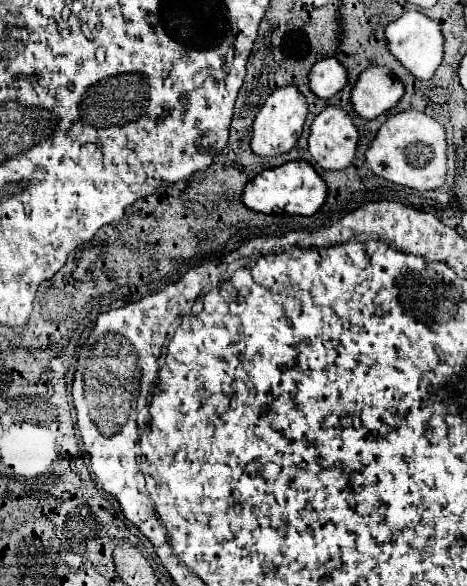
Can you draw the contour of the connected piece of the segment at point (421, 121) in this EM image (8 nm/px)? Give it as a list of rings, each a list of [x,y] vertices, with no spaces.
[[[418,110],[392,114],[378,130],[366,152],[366,166],[394,184],[420,192],[436,190],[446,184],[446,130],[444,126]]]

